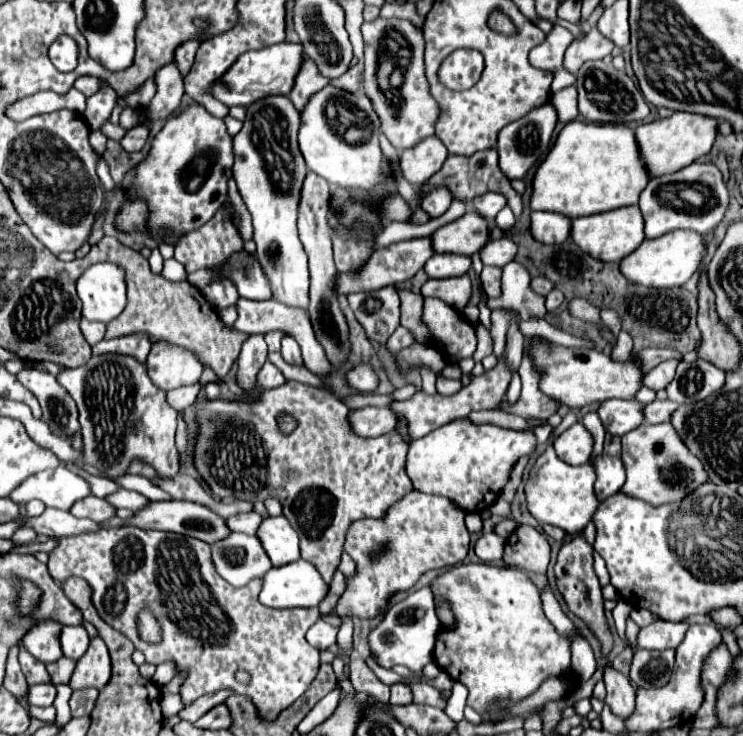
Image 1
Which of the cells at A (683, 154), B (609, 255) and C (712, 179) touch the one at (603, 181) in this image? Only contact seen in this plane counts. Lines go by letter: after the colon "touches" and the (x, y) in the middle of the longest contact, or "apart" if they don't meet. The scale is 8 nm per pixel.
A: touches (641, 154)
B: touches (604, 211)
C: touches (642, 191)

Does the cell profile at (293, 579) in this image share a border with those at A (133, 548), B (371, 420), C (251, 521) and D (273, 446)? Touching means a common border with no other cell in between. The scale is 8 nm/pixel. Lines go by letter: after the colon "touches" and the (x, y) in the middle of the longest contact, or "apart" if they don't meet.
A: touches (275, 607)
B: apart
C: apart
D: touches (316, 569)

